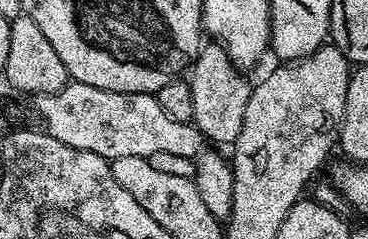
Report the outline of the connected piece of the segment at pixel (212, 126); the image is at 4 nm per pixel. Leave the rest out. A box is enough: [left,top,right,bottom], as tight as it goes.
[188,42,252,145]

